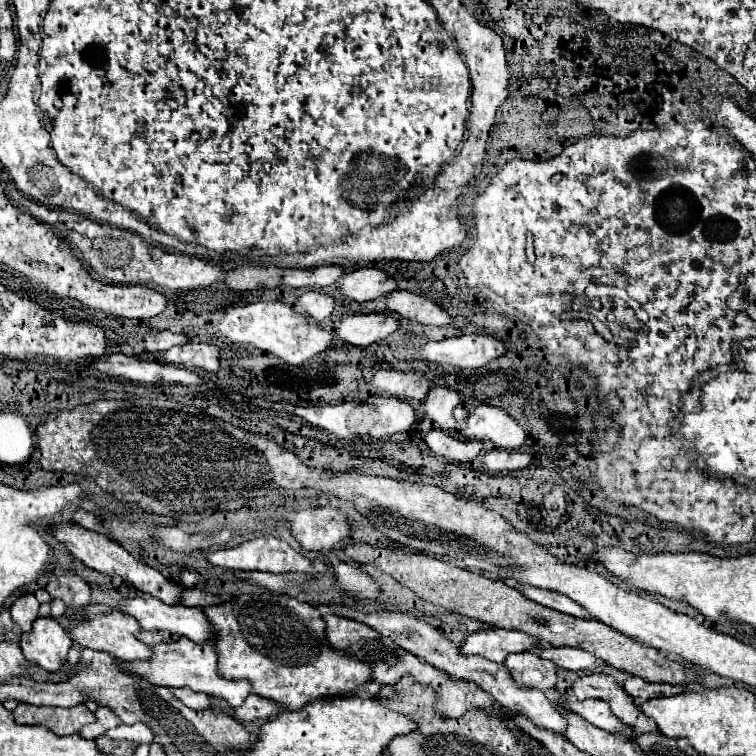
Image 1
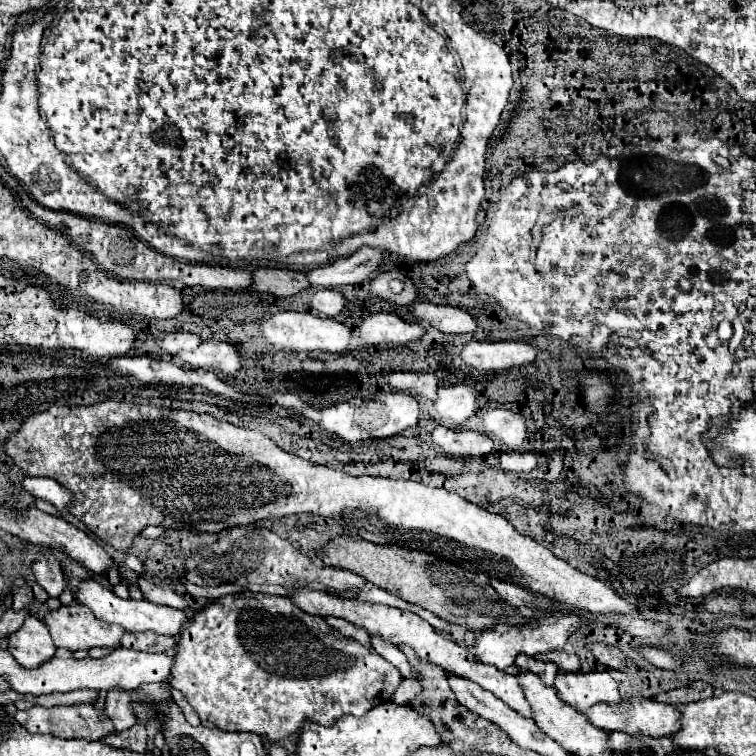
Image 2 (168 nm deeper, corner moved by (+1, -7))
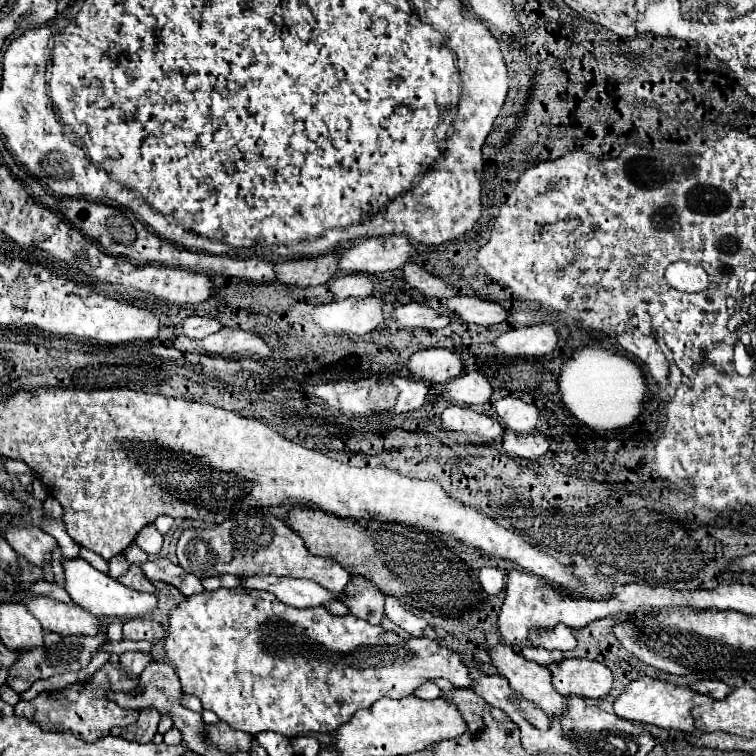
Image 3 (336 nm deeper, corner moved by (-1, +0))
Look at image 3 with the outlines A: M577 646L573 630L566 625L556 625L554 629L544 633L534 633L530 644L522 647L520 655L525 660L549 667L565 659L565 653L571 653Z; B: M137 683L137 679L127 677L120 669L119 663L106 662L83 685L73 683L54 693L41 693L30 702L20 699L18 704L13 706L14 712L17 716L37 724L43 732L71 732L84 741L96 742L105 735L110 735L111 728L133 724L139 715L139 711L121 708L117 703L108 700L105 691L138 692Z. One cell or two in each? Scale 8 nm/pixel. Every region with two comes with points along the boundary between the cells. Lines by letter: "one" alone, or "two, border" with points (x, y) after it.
A: two, border (529, 644), (546, 649), (558, 649), (564, 653)
B: one

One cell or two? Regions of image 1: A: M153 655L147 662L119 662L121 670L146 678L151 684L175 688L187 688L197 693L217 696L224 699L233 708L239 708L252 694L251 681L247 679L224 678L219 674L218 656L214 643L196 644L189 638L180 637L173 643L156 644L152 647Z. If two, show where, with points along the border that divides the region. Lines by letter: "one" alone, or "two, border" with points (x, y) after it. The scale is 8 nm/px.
A: one

